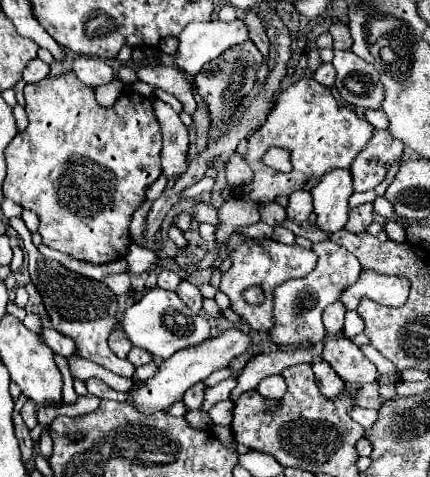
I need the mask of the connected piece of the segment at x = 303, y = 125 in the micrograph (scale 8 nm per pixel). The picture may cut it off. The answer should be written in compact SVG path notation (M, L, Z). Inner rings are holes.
M301 78L299 82L291 84L277 96L275 106L267 116L265 124L249 138L247 162L251 164L255 178L249 186L245 186L247 200L257 200L257 202L275 200L275 196L291 194L303 188L307 182L309 190L315 188L323 178L323 174L327 174L329 170L349 168L353 158L367 144L367 140L371 140L371 136L373 136L373 126L367 120L359 118L351 108L337 102L329 88L321 86L313 78ZM273 146L287 148L291 152L293 170L289 174L271 170L261 162L265 150Z

